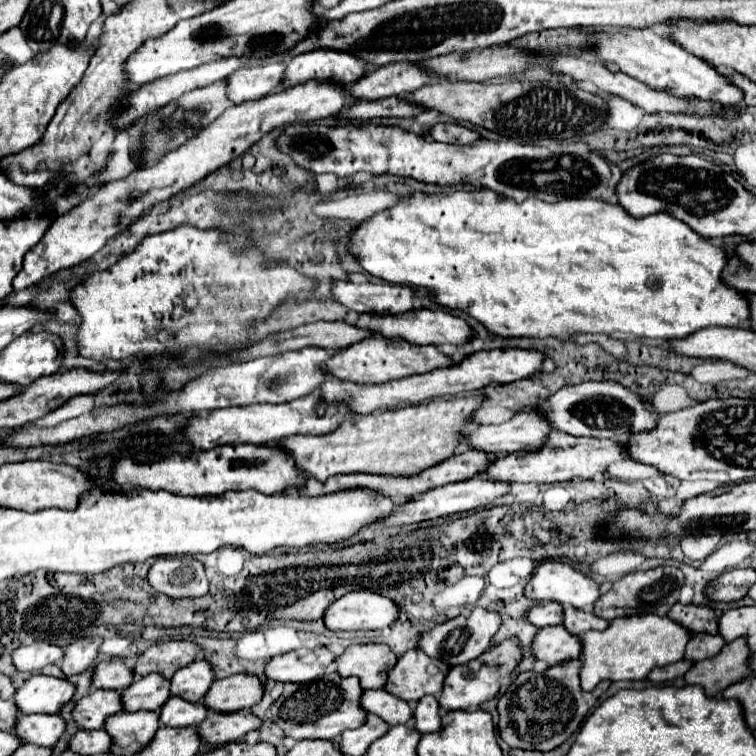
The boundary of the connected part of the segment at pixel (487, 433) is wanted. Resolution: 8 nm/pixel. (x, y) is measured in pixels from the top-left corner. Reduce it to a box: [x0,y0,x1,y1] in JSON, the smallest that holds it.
[466,413,552,455]

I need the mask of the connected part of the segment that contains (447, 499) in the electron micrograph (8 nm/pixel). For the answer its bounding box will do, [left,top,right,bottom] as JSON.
[384,477,510,525]

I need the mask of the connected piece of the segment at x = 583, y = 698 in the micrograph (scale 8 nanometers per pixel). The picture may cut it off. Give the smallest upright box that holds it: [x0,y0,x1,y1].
[498,659,610,751]

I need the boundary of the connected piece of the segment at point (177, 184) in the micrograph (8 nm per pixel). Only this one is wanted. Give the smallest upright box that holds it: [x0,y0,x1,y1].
[14,81,354,291]

